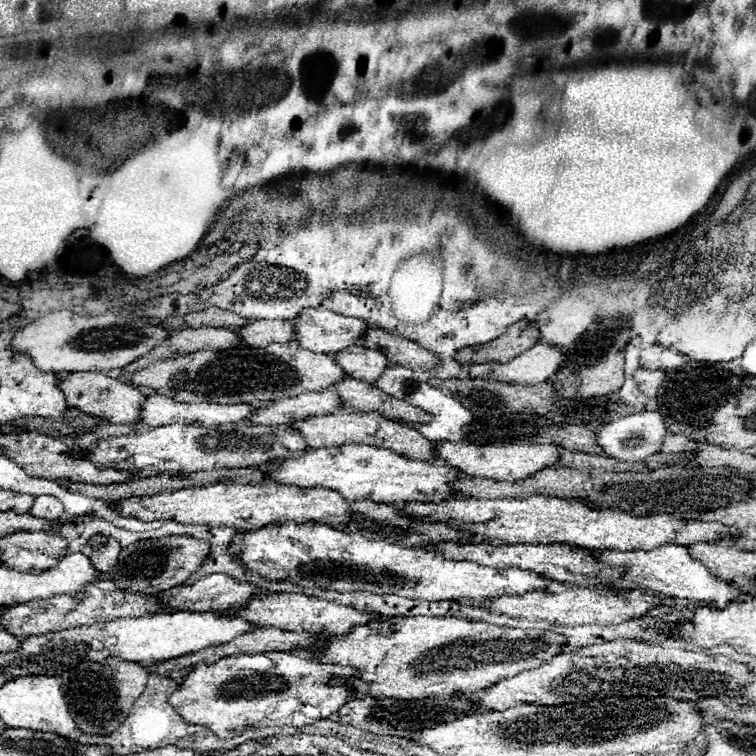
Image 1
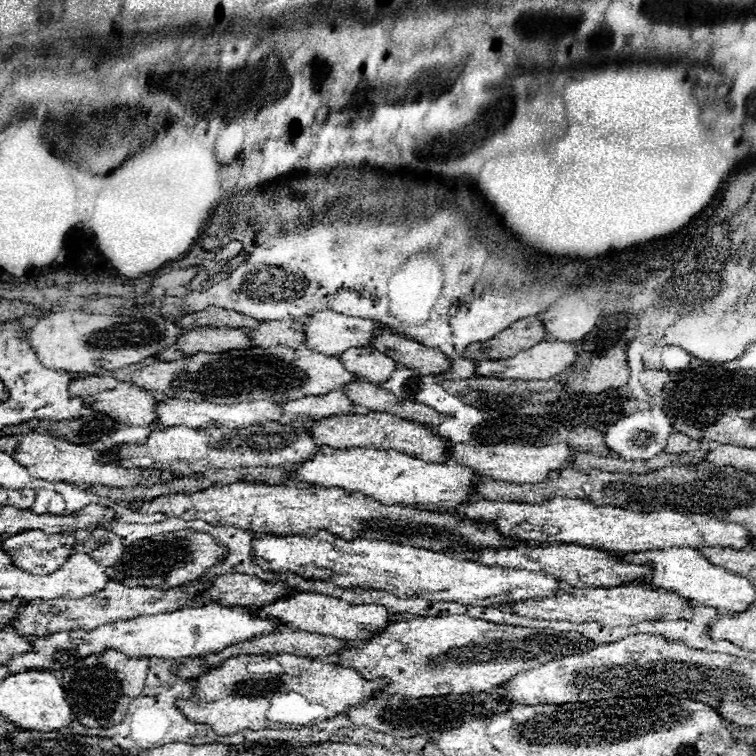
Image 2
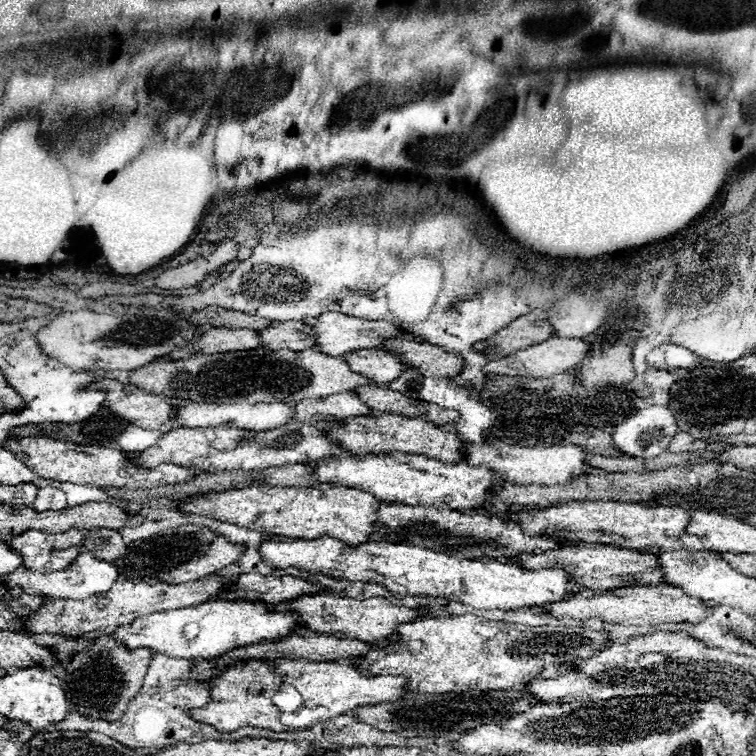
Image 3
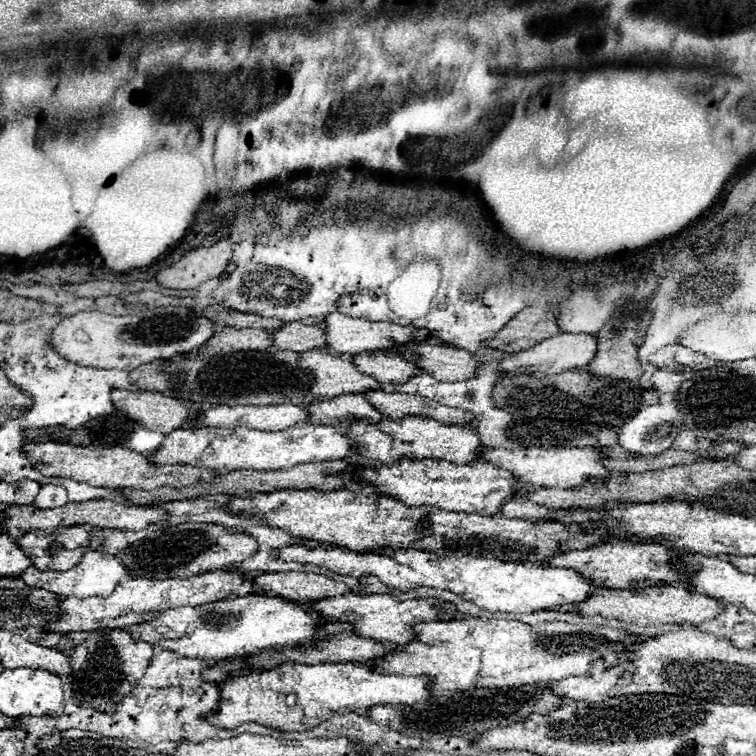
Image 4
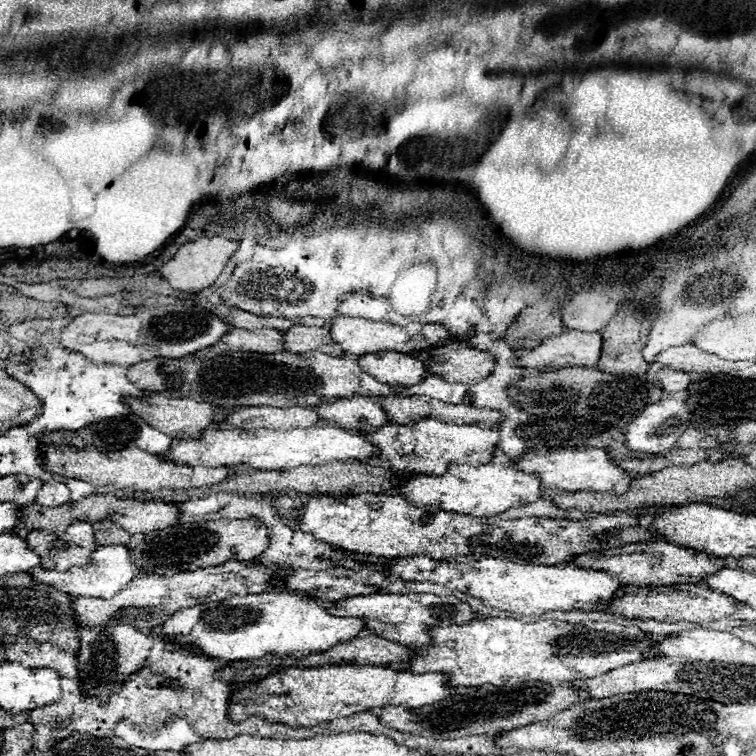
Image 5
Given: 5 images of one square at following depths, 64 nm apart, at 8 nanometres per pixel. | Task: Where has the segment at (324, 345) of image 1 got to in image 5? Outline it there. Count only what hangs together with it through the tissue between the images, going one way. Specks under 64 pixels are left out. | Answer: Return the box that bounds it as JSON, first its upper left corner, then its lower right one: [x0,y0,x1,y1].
[330,316,456,356]

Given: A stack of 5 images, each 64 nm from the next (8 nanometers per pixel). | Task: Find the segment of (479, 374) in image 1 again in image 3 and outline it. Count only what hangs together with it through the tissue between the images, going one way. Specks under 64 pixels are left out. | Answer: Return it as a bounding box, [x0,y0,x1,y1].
[484,338,586,378]

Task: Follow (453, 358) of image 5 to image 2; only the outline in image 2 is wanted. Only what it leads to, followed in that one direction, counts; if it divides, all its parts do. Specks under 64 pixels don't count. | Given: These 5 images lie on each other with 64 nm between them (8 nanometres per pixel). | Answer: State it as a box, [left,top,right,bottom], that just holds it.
[370,330,450,374]

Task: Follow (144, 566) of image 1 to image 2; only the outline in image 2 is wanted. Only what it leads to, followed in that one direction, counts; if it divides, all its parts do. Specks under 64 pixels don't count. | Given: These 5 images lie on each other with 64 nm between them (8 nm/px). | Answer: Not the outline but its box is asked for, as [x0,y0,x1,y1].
[112,530,224,588]

